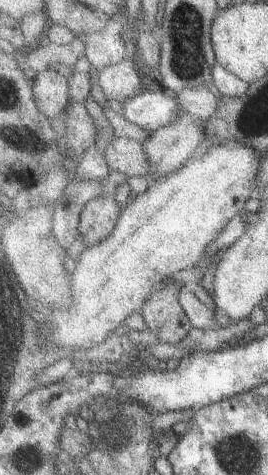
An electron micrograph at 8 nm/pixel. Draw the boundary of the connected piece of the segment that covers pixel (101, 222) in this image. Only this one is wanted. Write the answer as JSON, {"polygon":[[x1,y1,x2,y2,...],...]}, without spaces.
{"polygon":[[103,195,89,202,82,213,80,235,87,247,91,247,106,240,117,227,122,215,119,201]]}

